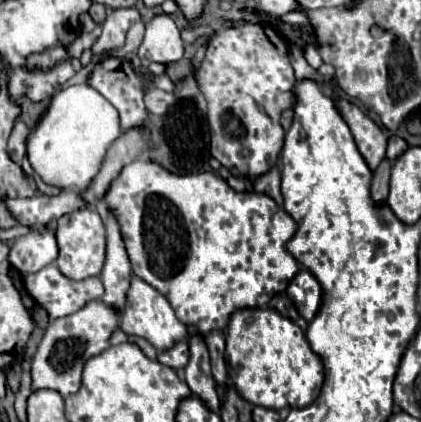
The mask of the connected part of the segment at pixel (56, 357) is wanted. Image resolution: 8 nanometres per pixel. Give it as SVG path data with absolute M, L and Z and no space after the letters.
M101 299L89 301L83 309L79 309L75 315L49 321L45 335L33 355L31 365L31 377L33 377L33 389L53 389L59 391L63 397L77 393L81 387L81 371L83 365L105 351L109 347L109 339L119 329L119 309L113 305L103 303Z

